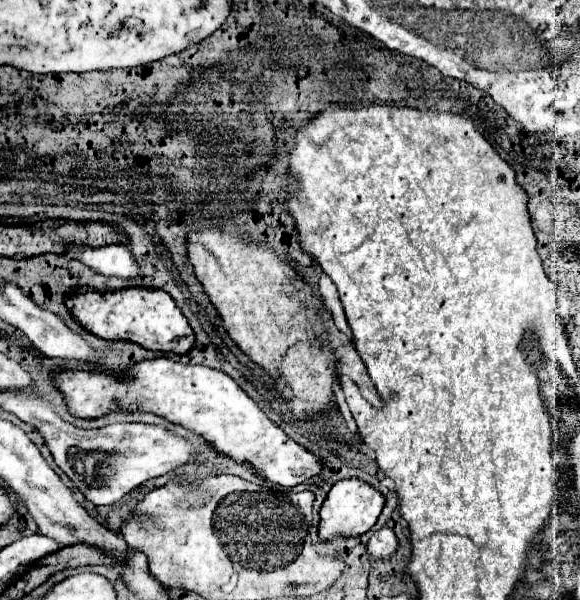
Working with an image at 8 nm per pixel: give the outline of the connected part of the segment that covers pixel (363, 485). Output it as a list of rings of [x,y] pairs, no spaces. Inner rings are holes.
[[[344,478],[344,480],[336,482],[330,488],[330,492],[320,508],[320,538],[328,540],[336,534],[358,536],[358,534],[368,532],[376,524],[376,518],[380,516],[384,504],[386,504],[386,500],[384,500],[382,492],[360,478]]]

